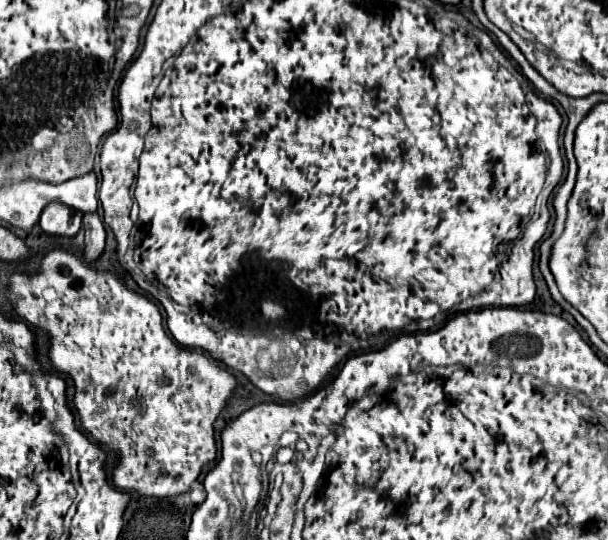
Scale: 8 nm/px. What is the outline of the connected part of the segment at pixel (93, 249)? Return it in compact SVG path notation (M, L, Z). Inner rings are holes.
M97 212L85 214L83 228L85 228L85 260L95 262L105 248L105 228L99 214Z

